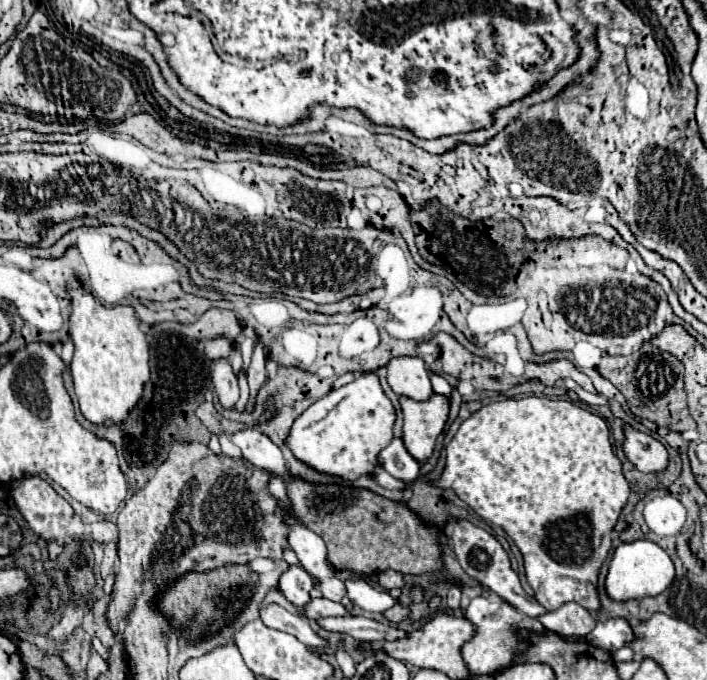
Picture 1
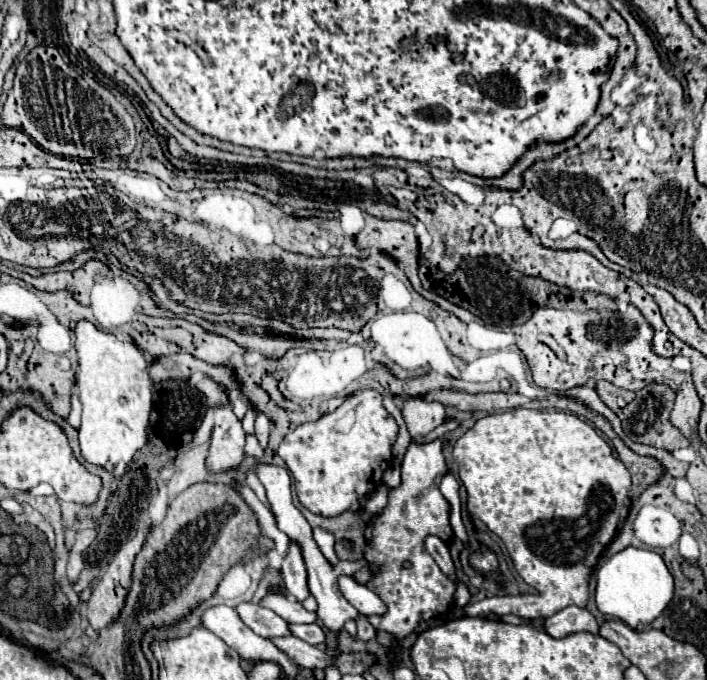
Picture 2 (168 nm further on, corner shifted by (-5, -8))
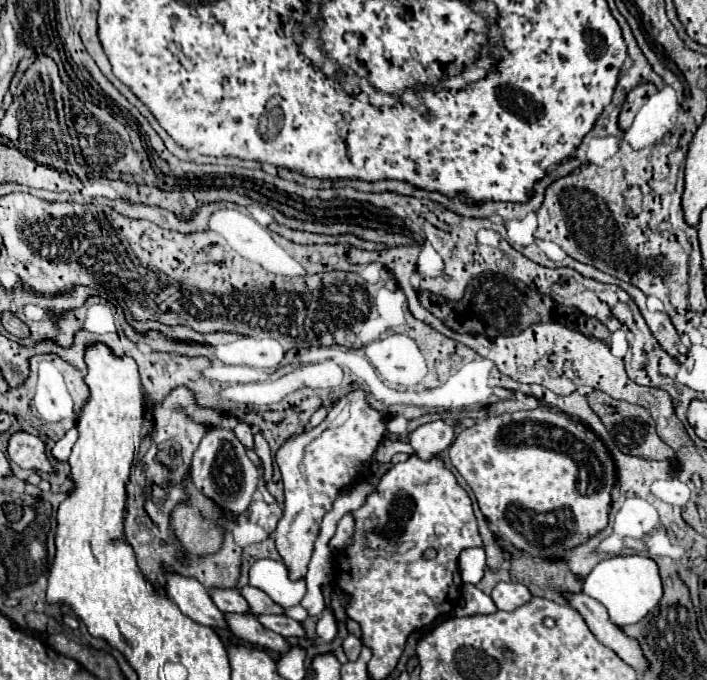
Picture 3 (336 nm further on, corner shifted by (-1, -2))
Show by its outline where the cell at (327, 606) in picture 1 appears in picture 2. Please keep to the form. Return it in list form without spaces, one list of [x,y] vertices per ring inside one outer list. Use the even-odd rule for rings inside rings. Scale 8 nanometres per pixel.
[[[266,595],[260,601],[262,607],[272,609],[278,617],[282,617],[286,623],[314,623],[316,613],[306,611],[298,601],[284,595]]]

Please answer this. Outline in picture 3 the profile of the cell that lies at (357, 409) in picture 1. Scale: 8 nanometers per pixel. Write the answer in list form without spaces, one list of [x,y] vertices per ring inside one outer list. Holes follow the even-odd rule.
[[[362,389],[350,391],[338,399],[328,411],[326,419],[302,433],[292,435],[276,451],[276,463],[284,481],[284,515],[274,531],[276,549],[288,569],[290,579],[302,579],[314,541],[320,533],[322,517],[332,509],[336,497],[352,485],[368,479],[374,465],[374,453],[386,433],[386,417],[374,409]]]

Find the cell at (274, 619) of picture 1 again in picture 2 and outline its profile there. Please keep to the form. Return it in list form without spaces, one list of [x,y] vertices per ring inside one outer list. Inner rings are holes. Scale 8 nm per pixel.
[[[240,603],[240,605],[234,607],[234,611],[254,633],[258,633],[262,637],[290,635],[288,623],[266,607],[260,607],[260,605],[254,605],[254,603]]]

